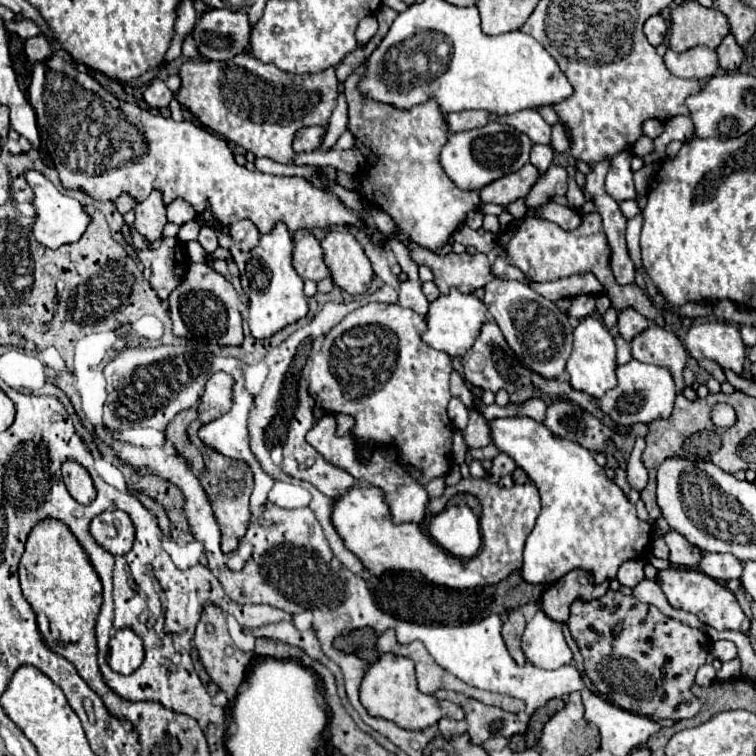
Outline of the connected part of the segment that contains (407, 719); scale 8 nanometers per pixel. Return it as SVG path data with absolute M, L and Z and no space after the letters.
M381 654L379 660L367 668L361 682L359 698L371 716L391 720L405 730L423 730L431 724L437 724L443 716L447 716L441 710L439 700L435 696L417 690L413 662L409 658L395 656L395 654Z

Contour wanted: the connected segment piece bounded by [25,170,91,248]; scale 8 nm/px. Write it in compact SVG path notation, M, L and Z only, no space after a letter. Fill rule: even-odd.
M29 170L27 174L27 182L31 186L31 190L35 192L35 200L33 200L33 206L35 206L35 222L33 222L33 234L35 234L35 240L47 248L59 248L63 244L71 244L71 242L77 242L87 224L91 222L89 214L83 210L83 206L71 198L71 196L65 196L61 194L53 182L49 182L41 172L37 170Z

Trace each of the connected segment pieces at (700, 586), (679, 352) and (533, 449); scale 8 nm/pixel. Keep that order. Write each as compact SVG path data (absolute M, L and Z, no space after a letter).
M669 566L669 568L657 572L657 584L673 608L681 608L685 612L695 614L707 626L711 626L715 630L737 630L737 632L749 630L749 620L745 618L735 594L731 590L727 590L725 586L721 586L717 580L713 580L701 572Z
M651 324L645 332L641 332L631 342L631 352L633 352L633 358L639 362L669 368L669 372L677 384L677 392L681 393L685 386L681 372L685 368L687 352L685 352L685 346L681 344L681 340L671 330Z
M527 416L489 420L489 430L499 452L515 460L541 496L541 522L535 524L525 544L521 568L525 582L555 582L567 572L583 568L593 576L593 584L601 584L613 580L625 560L643 558L651 546L651 524L637 518L635 506L605 476L605 468L595 462L587 448L557 440L545 424Z

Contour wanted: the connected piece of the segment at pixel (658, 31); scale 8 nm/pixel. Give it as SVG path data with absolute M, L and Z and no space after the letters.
M659 14L651 16L645 22L645 36L651 46L659 46L665 40L665 34L667 34L667 22L663 16L659 16Z

